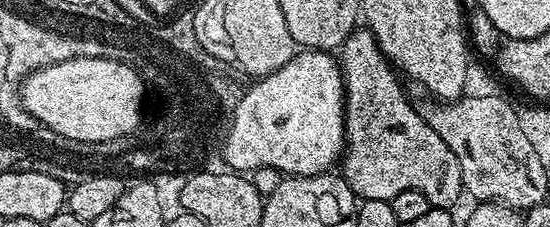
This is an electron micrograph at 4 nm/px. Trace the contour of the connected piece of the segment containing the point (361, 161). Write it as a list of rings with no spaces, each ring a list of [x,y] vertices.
[[[365,26],[355,27],[348,39],[344,41],[340,49],[340,67],[342,69],[342,86],[344,89],[344,107],[346,109],[346,146],[344,155],[340,160],[340,175],[342,179],[348,182],[348,186],[354,191],[355,197],[359,201],[363,200],[391,200],[396,198],[396,194],[404,194],[404,190],[420,190],[420,194],[424,194],[424,198],[428,198],[430,205],[436,208],[449,209],[450,204],[454,204],[458,200],[458,195],[463,195],[463,186],[461,182],[460,163],[457,162],[456,155],[448,148],[443,138],[440,138],[432,127],[428,126],[428,122],[424,120],[417,112],[412,100],[402,93],[403,81],[400,79],[399,73],[395,71],[389,60],[380,50],[380,46],[376,42],[376,38]]]

